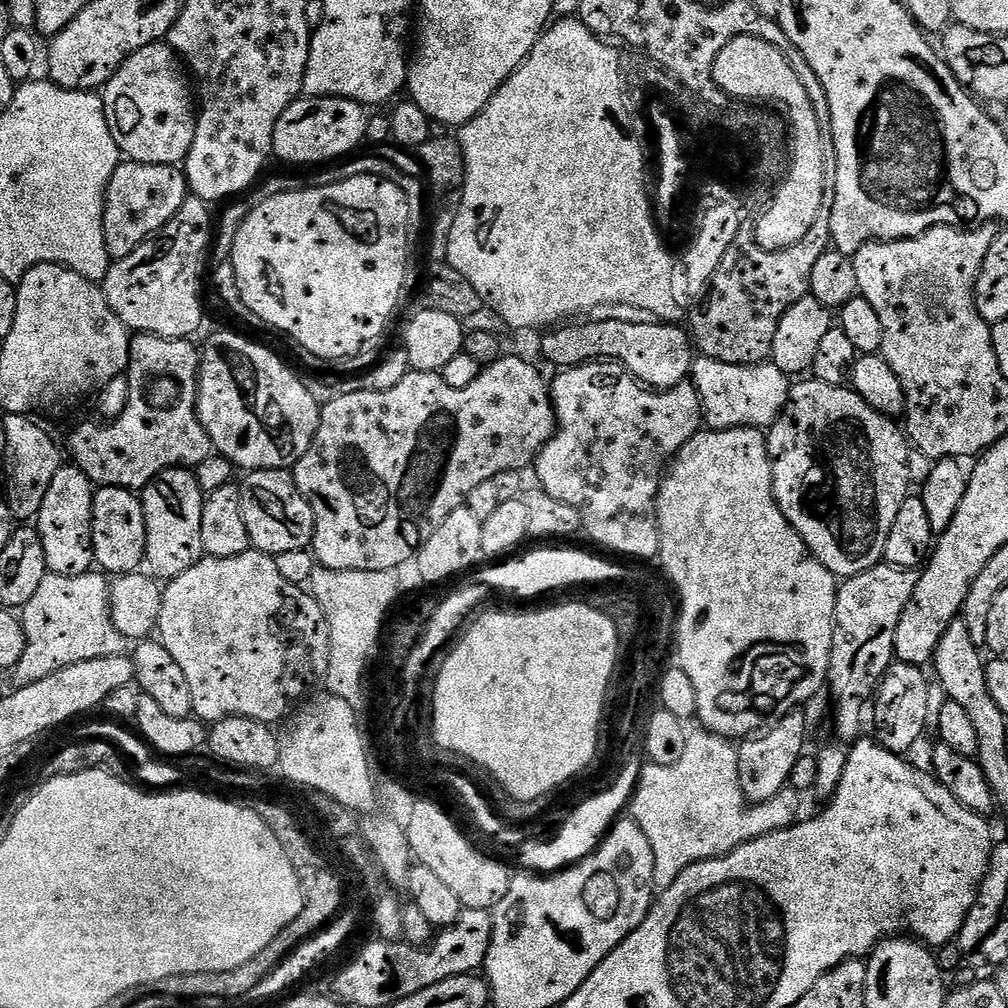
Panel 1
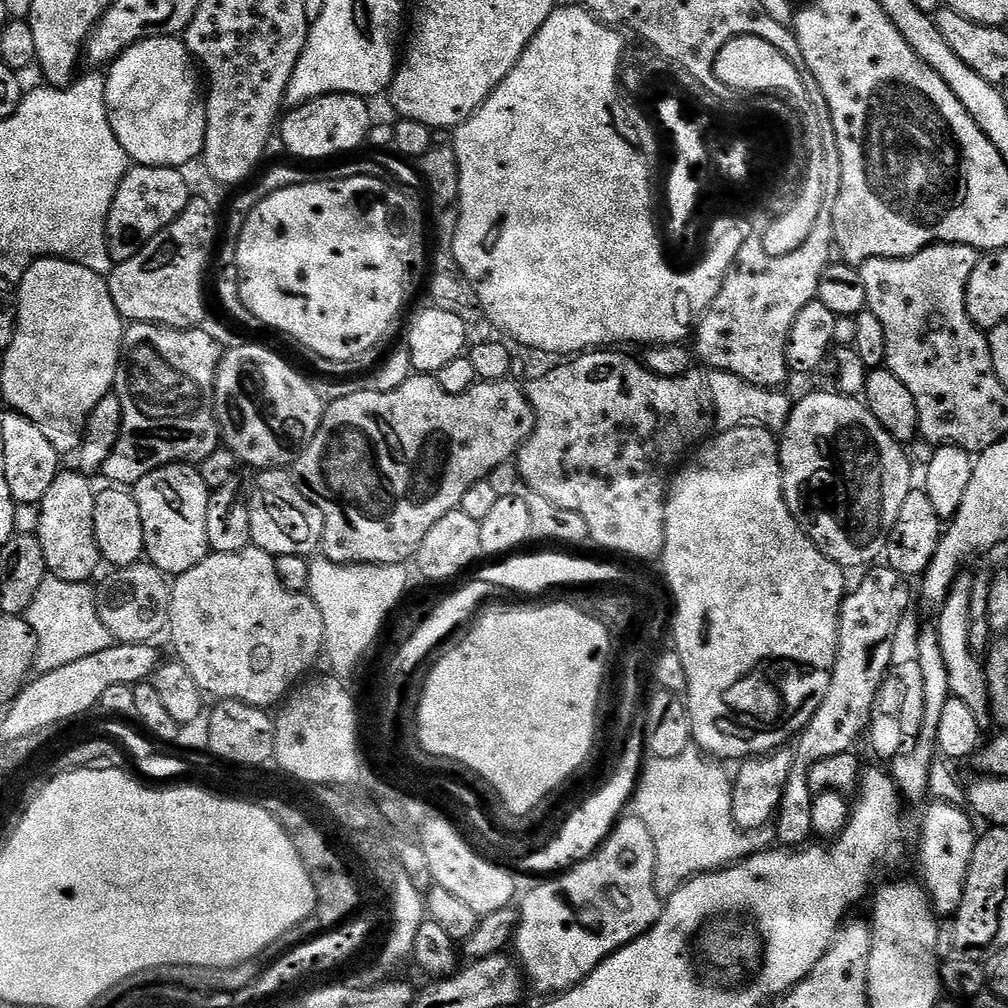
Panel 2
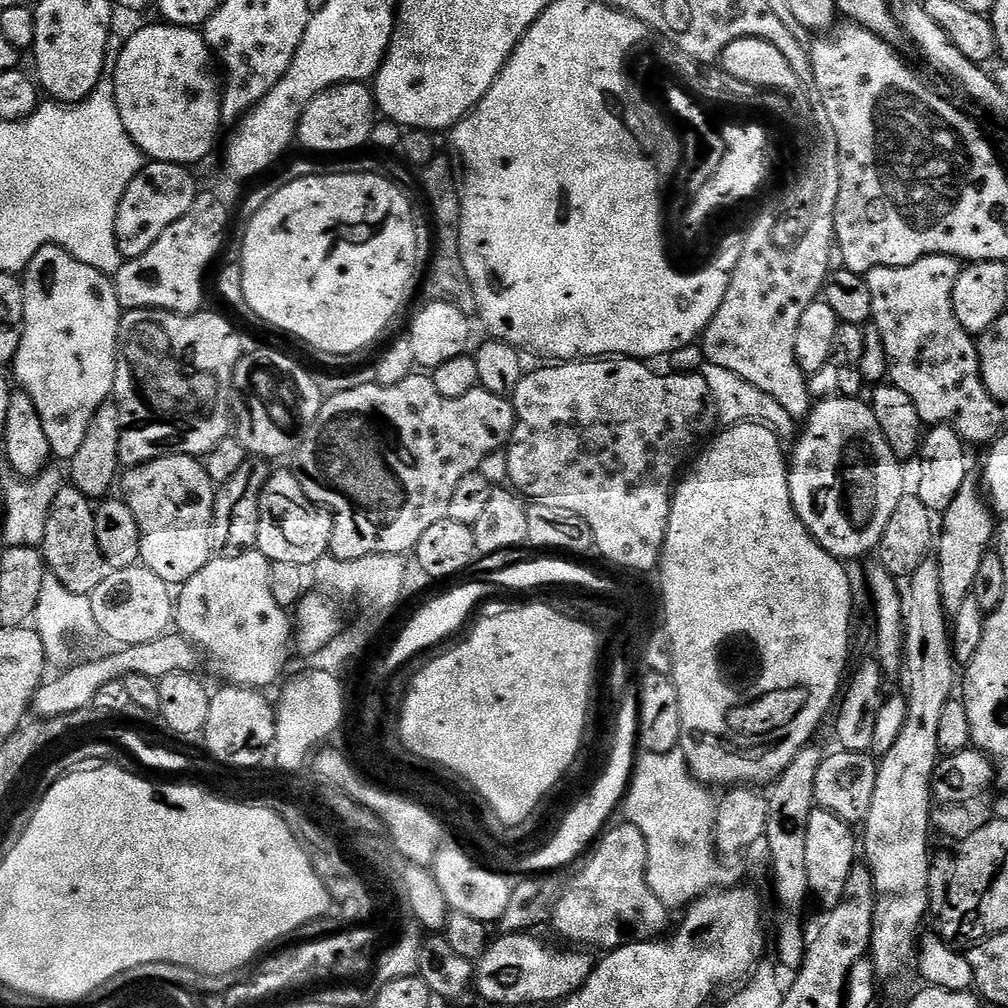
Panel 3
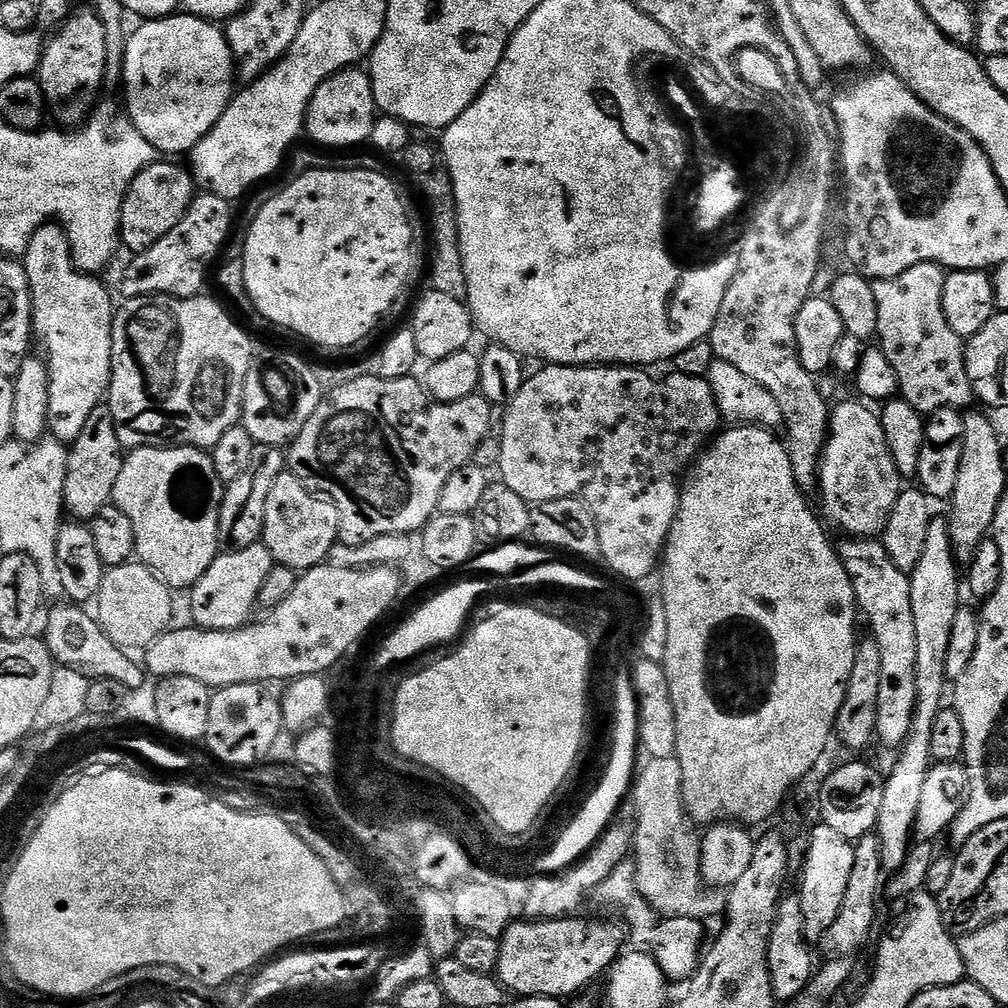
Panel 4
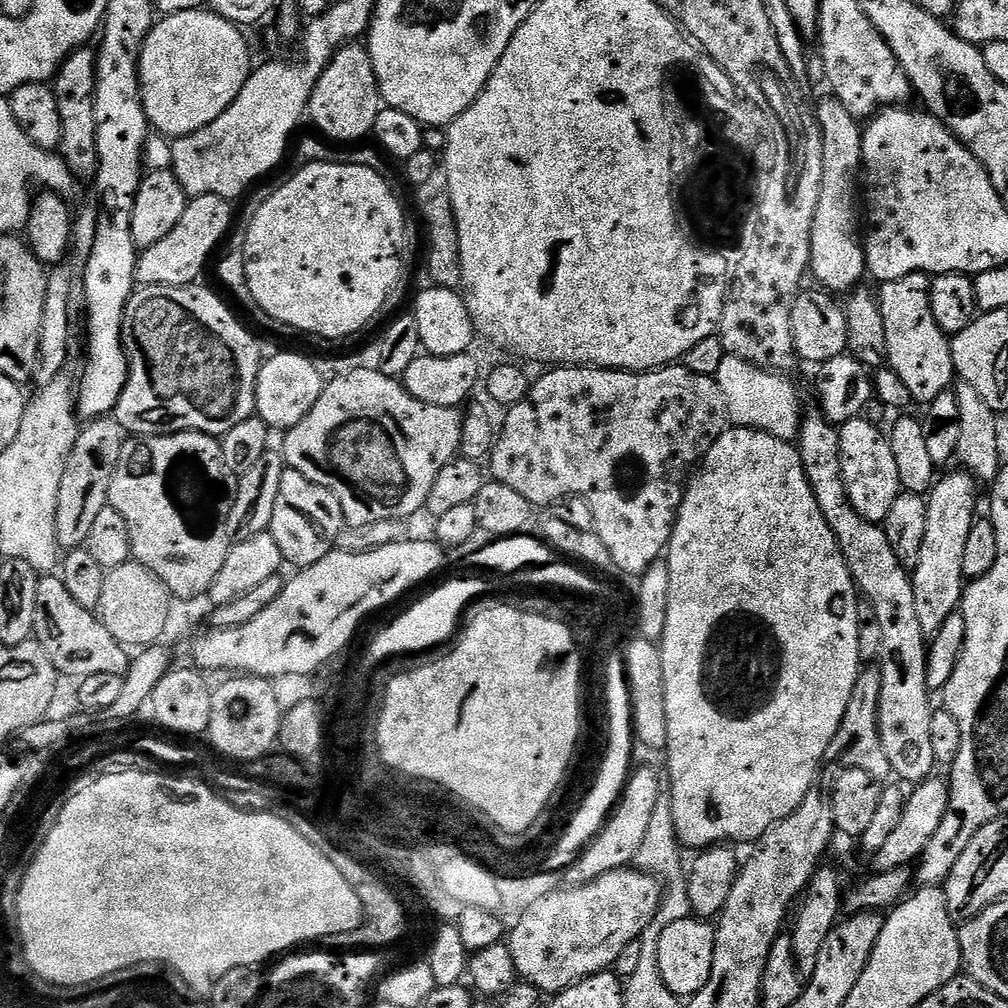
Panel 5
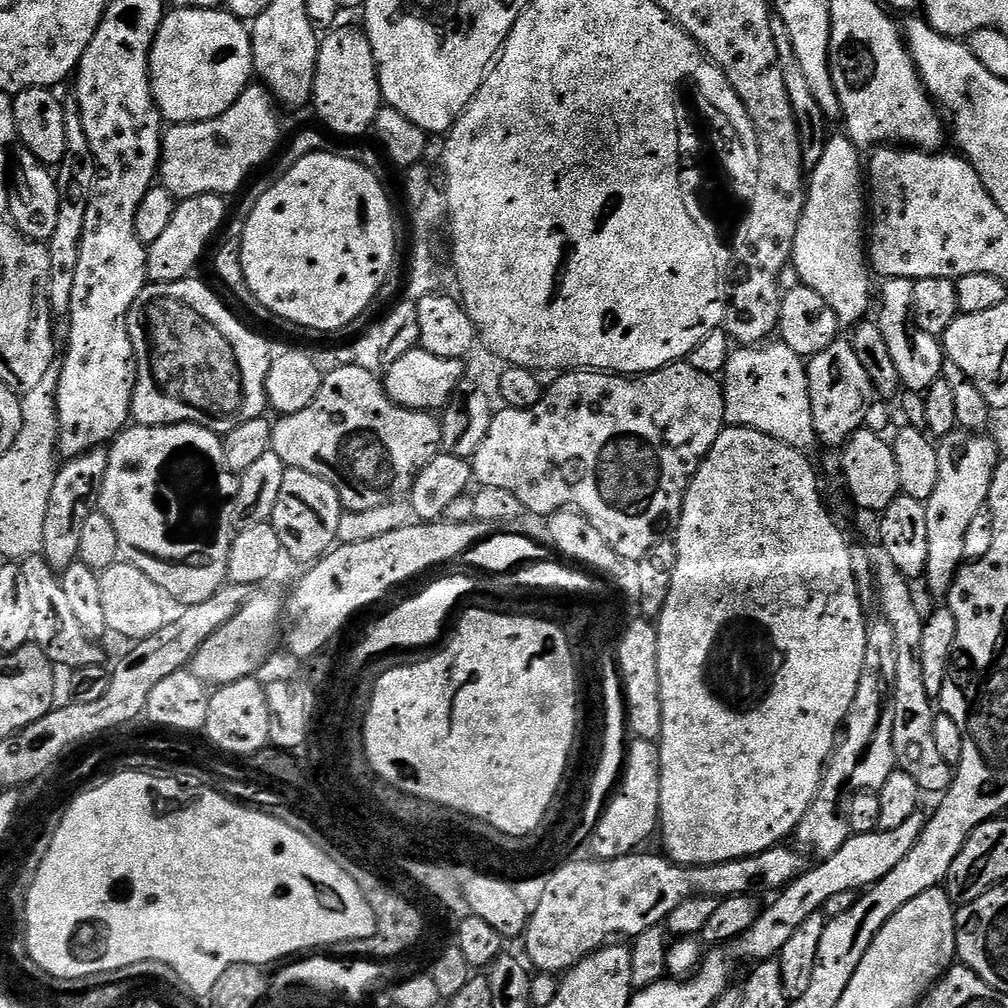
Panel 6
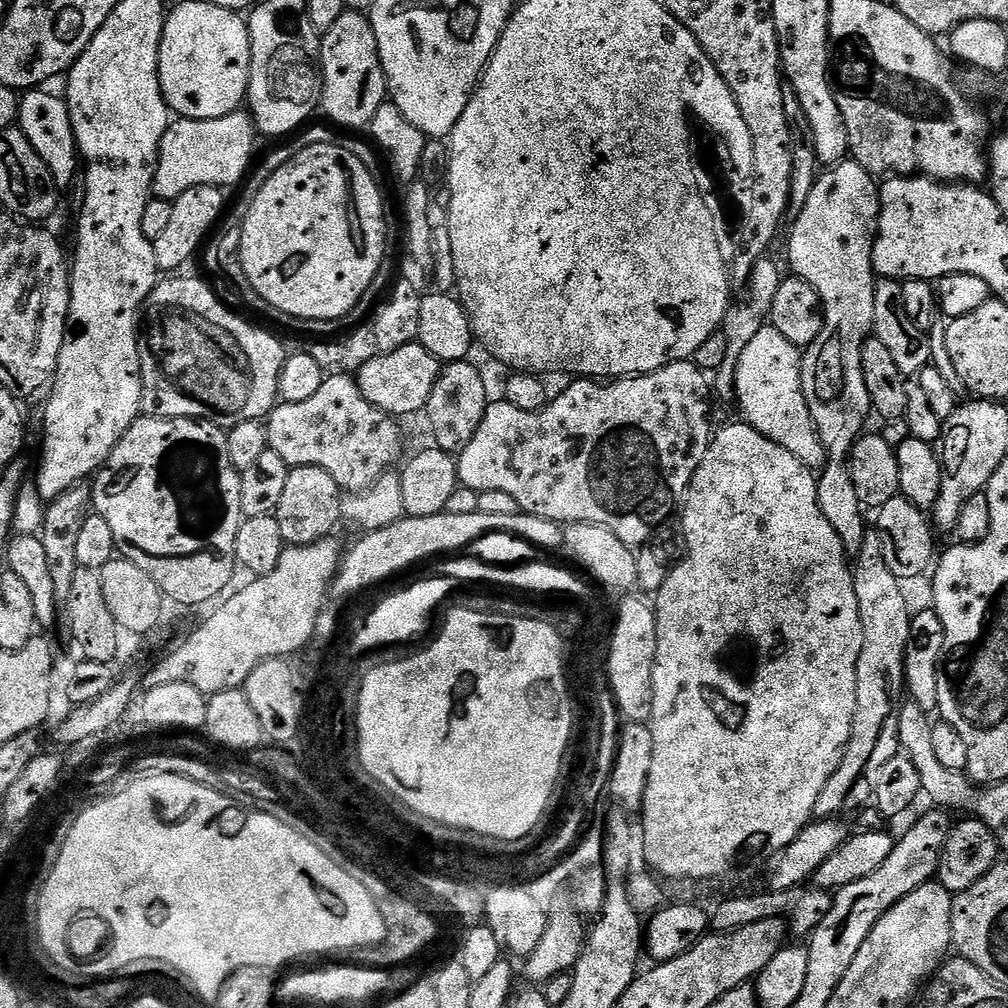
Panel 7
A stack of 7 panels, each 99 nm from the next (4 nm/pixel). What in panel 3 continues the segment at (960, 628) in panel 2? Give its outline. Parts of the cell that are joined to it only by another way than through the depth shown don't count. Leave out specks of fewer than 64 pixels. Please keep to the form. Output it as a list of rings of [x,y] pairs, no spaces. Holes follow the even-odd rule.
[[[968,475],[966,482],[954,494],[954,502],[942,514],[938,524],[938,547],[934,558],[938,565],[938,576],[942,578],[942,602],[949,617],[956,617],[962,610],[962,602],[972,595],[974,578],[978,578],[978,569],[982,567],[982,558],[993,547],[998,532],[998,520],[989,503],[985,489],[976,485],[976,476]]]

